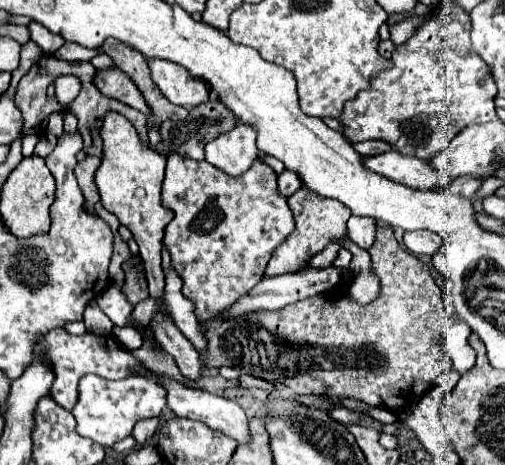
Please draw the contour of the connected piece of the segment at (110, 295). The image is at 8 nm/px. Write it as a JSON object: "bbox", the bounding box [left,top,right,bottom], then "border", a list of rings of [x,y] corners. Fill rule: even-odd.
{"bbox":[96,285,134,327],"border":[[[108,285],[98,297],[96,297],[100,309],[110,317],[110,321],[118,327],[128,327],[132,325],[130,323],[130,317],[132,317],[132,311],[134,311],[134,305],[126,299],[124,291],[114,287],[114,285]]]}

